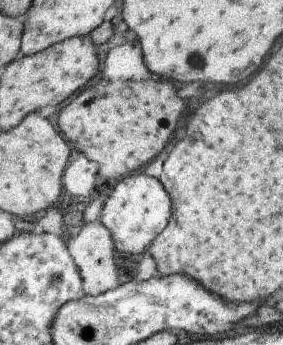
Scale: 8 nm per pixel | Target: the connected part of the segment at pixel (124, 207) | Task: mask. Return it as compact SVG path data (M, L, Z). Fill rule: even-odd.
M130 174L118 179L103 203L98 219L109 230L114 247L123 254L139 254L148 248L151 241L165 228L171 204L169 196L159 184L159 180L145 174Z

